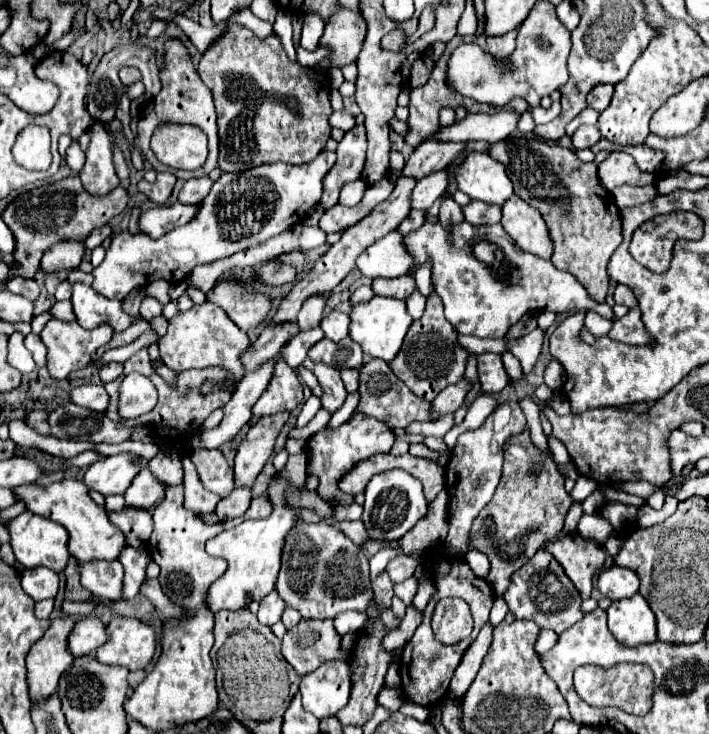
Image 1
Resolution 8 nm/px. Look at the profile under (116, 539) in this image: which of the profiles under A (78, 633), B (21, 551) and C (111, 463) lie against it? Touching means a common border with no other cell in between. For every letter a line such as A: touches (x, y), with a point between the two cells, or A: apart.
A: apart
B: touches (56, 522)
C: touches (85, 484)

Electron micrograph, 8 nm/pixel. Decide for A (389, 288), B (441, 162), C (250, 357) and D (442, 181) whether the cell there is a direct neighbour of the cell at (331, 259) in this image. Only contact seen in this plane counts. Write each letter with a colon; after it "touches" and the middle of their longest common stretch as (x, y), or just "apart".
A: apart
B: touches (409, 176)
C: touches (282, 321)
D: touches (410, 195)

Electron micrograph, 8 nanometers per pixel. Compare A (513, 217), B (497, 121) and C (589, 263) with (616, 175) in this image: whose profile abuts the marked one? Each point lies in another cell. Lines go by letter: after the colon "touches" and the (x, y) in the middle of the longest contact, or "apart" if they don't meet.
A: apart
B: apart
C: touches (601, 182)

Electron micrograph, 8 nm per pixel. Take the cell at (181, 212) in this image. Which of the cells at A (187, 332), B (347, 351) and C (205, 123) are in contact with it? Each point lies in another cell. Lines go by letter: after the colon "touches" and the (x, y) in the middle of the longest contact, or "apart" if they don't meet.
A: apart
B: apart
C: apart

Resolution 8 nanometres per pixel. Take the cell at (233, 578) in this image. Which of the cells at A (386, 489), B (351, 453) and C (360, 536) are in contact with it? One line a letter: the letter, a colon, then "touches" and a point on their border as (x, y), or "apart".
A: touches (362, 511)
B: touches (340, 501)
C: touches (348, 520)

